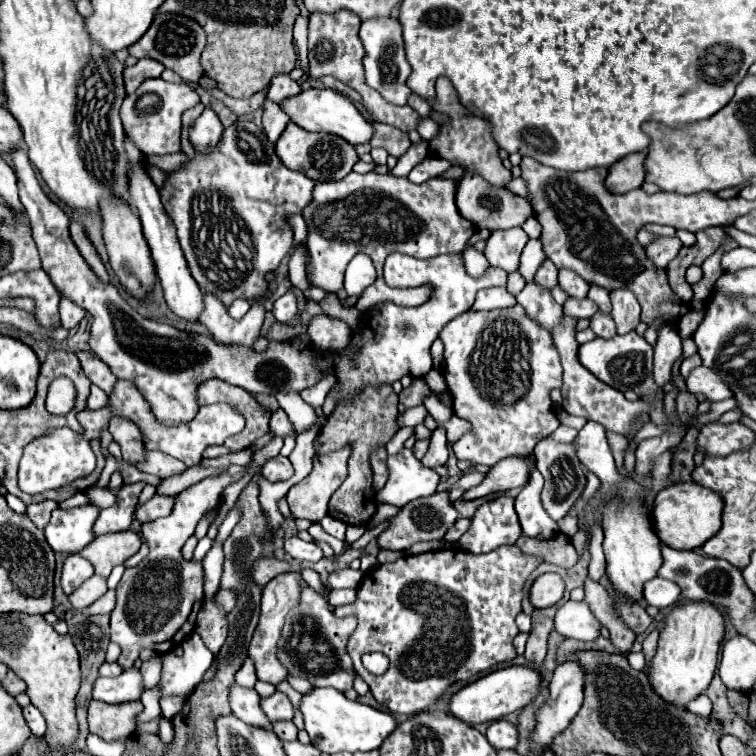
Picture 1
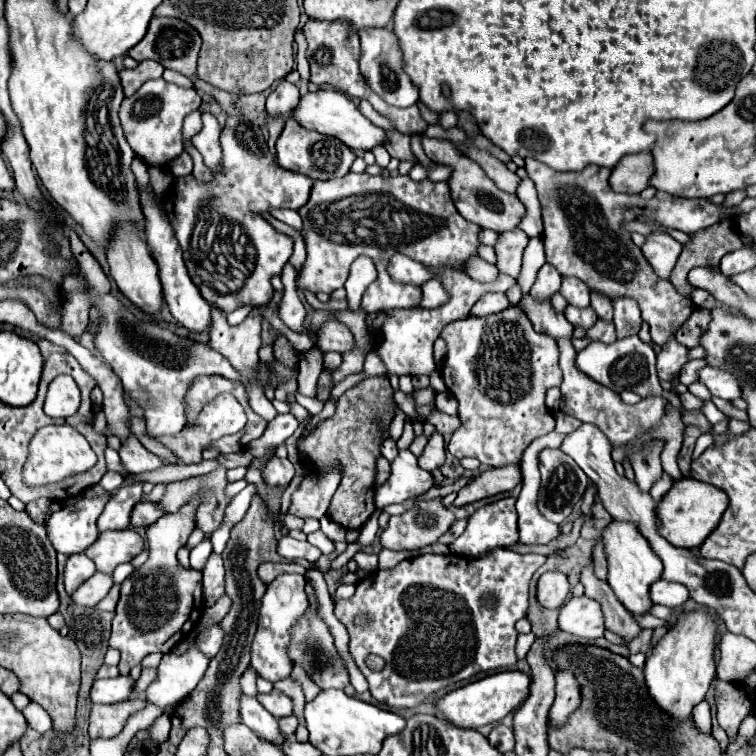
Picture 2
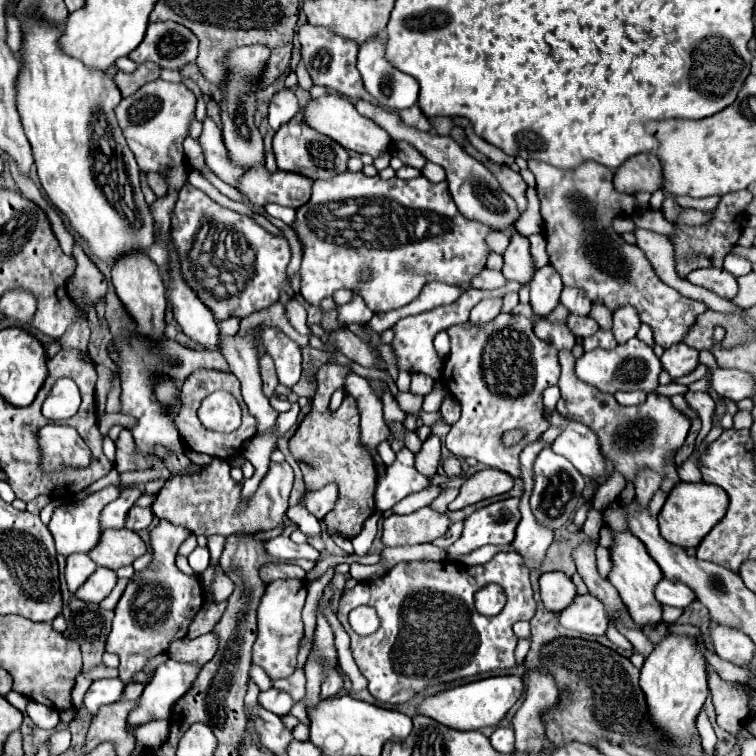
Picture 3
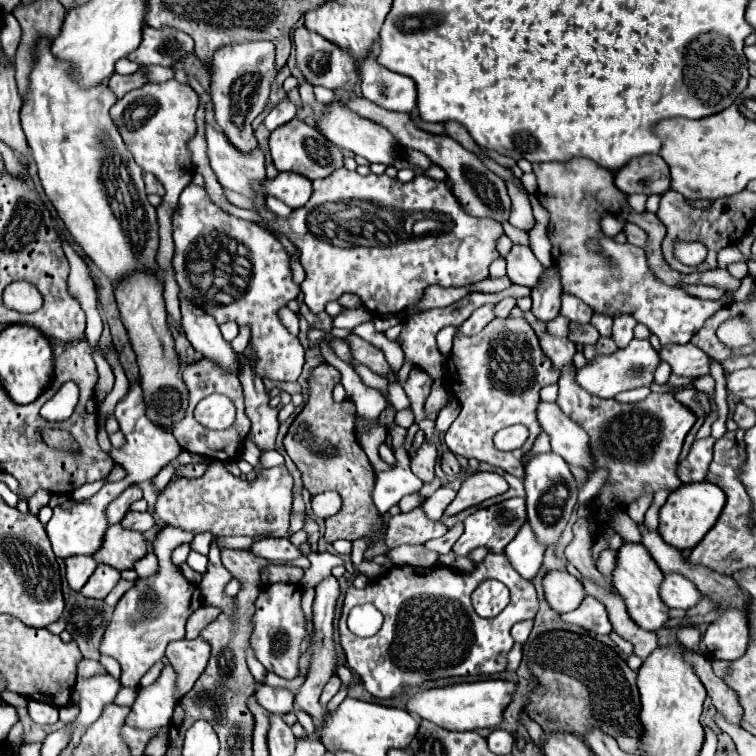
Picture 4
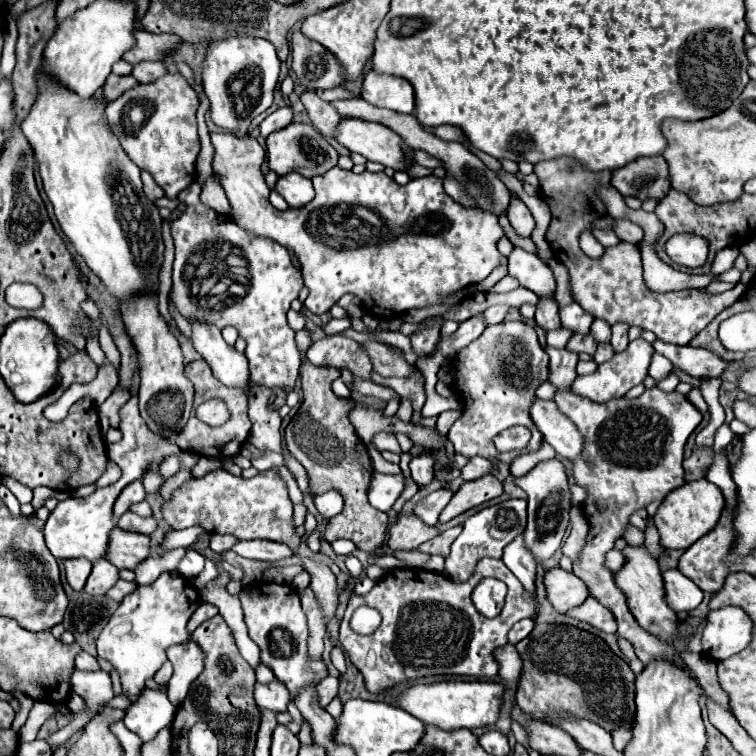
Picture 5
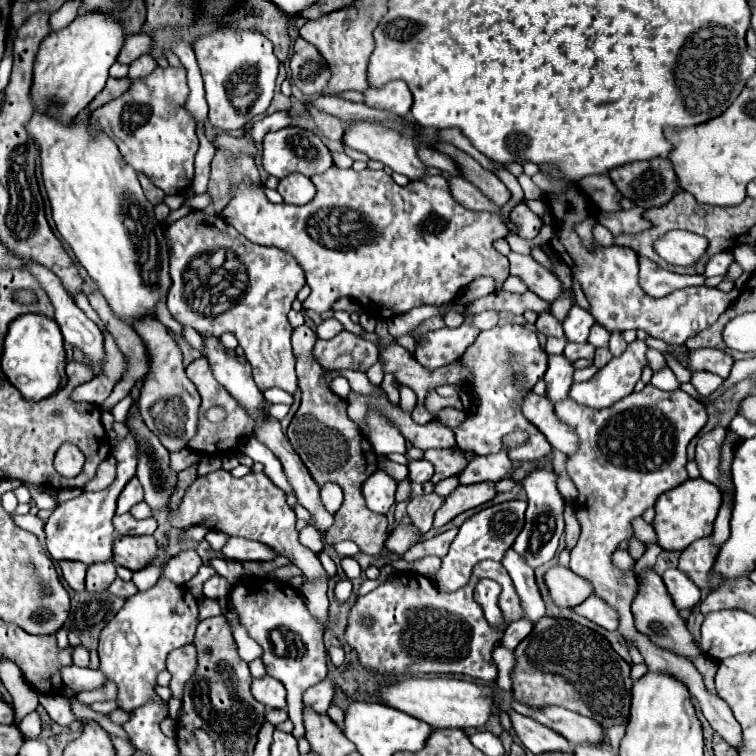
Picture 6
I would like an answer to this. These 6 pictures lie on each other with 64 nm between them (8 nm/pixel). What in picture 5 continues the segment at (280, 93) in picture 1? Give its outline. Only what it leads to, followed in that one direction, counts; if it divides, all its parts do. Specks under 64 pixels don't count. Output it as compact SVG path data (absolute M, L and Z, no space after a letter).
M280 108L276 112L272 112L270 116L266 116L260 124L260 136L266 138L270 132L276 132L276 130L282 130L286 128L288 124L292 122L292 108Z

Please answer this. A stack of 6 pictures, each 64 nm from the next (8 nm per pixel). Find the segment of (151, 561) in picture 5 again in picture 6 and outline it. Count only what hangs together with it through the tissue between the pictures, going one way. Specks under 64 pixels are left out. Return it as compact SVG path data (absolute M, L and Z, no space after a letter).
M150 564L150 566L146 566L144 570L134 572L132 582L136 584L136 588L138 588L138 590L148 590L148 588L152 588L152 586L156 584L156 580L158 580L158 572L156 572L154 568L160 568L160 566Z

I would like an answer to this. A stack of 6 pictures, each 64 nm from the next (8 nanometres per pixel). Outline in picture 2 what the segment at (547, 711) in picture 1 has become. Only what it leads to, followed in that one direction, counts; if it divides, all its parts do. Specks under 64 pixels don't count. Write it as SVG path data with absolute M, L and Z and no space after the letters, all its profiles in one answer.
M556 672L556 700L548 714L548 728L556 728L566 722L566 718L580 704L580 688L570 672Z

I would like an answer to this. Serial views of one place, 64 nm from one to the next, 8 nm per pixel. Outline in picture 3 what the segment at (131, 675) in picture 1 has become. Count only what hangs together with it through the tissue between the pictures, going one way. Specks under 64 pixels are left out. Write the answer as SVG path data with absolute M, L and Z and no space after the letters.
M100 678L94 680L88 692L84 694L84 708L90 712L90 718L96 716L100 706L112 704L120 700L120 694L124 690L124 684L120 678Z

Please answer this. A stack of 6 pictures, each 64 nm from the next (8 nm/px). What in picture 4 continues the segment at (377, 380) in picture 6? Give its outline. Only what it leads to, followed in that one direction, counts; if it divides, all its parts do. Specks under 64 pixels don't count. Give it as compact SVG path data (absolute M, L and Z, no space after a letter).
M418 367L413 368L406 382L400 384L410 400L410 409L414 413L416 423L426 417L424 404L430 394L432 384L431 377Z

